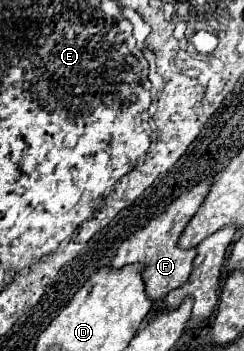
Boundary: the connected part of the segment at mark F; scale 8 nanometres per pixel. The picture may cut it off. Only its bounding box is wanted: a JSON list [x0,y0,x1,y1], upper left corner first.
[110,179,210,303]

